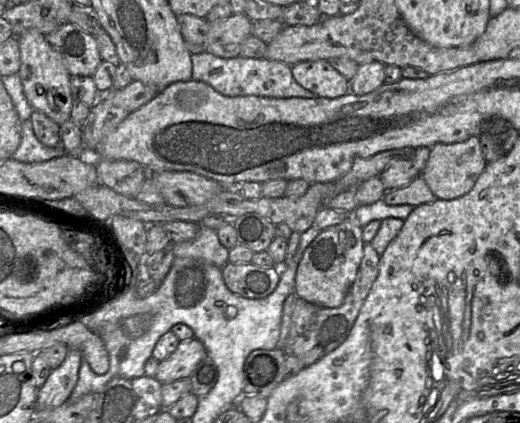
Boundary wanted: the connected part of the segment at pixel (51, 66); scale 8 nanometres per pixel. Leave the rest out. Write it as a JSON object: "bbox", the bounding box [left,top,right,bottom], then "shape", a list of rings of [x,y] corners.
{"bbox":[16,29,72,125],"shape":[[[30,29],[16,36],[19,40],[21,65],[19,76],[24,94],[33,110],[42,112],[58,125],[71,119],[72,92],[71,75],[68,73],[62,56],[46,40],[45,35]]]}

